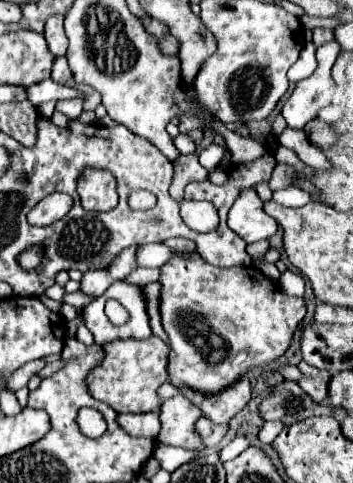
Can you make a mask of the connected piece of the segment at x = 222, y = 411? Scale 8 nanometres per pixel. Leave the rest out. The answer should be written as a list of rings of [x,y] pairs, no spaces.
[[[242,378],[238,386],[230,386],[230,390],[224,390],[222,394],[216,394],[214,398],[202,398],[202,394],[194,394],[192,390],[186,390],[188,398],[194,398],[202,406],[204,416],[217,424],[229,424],[232,416],[236,416],[252,398],[252,384],[248,378]]]

